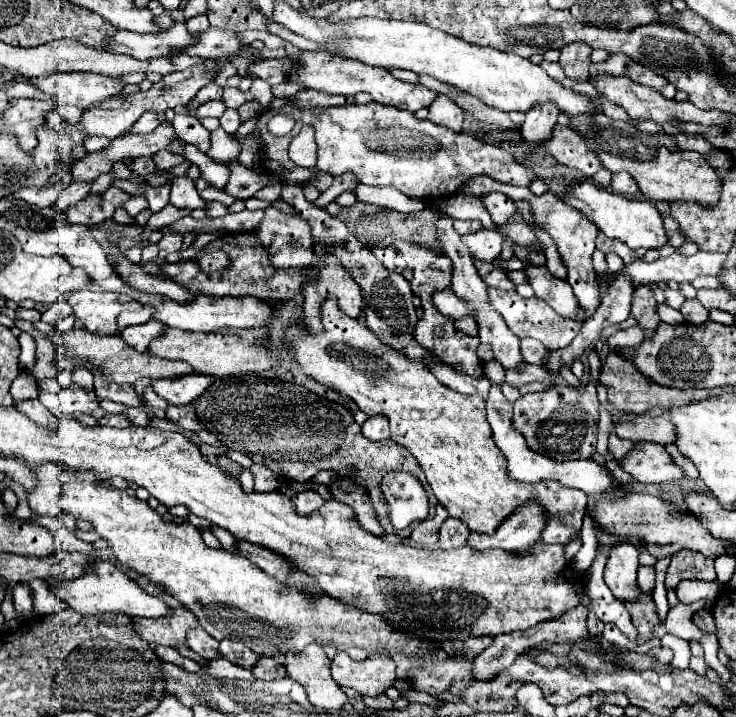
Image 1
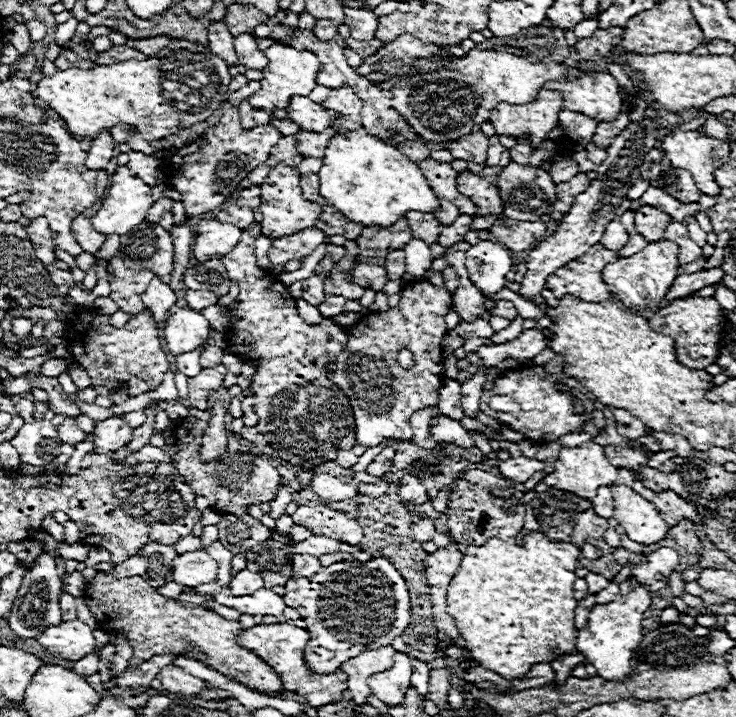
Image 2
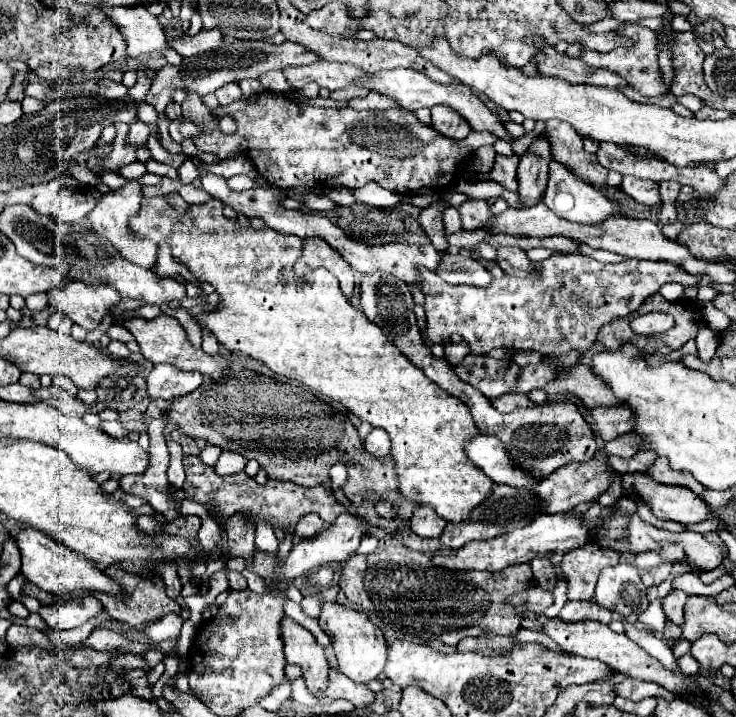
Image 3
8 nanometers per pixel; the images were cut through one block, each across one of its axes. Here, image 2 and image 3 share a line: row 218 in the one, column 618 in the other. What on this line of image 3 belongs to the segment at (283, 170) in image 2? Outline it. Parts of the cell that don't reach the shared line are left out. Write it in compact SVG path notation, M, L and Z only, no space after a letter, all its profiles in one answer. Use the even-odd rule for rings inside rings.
M552 254L548 260L538 262L538 268L540 272L528 278L506 274L502 280L494 280L488 288L452 286L440 280L434 272L422 268L420 270L424 278L422 292L426 294L426 316L428 316L428 330L424 338L428 342L448 344L450 334L460 334L474 354L488 354L494 348L536 350L542 352L542 356L566 354L570 350L586 352L596 342L596 334L604 324L636 312L650 294L660 290L662 284L678 282L682 286L700 286L700 280L696 280L696 276L688 276L684 268L652 260L640 260L640 270L632 270L630 260L618 264L602 264L584 254Z

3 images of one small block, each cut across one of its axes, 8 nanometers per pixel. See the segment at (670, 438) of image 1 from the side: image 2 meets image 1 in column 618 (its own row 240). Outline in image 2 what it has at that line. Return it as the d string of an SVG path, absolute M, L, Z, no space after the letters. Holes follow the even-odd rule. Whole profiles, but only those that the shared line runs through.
M408 212L406 220L408 220L410 232L412 232L414 238L424 240L428 246L432 246L432 244L438 242L442 224L436 220L434 214L426 214L426 212Z

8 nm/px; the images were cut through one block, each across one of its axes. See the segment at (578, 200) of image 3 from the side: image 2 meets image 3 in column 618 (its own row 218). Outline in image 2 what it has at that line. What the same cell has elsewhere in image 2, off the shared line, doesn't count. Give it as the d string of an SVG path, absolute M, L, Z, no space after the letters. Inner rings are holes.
M200 220L198 222L198 236L192 246L192 254L198 262L206 262L212 258L222 258L224 254L232 252L232 248L240 242L242 230L228 222Z

